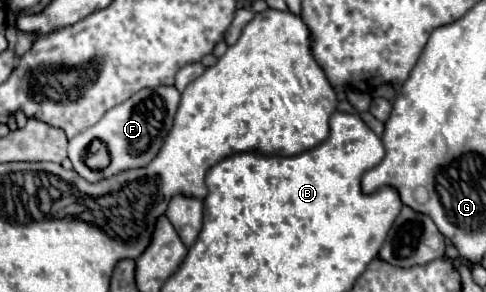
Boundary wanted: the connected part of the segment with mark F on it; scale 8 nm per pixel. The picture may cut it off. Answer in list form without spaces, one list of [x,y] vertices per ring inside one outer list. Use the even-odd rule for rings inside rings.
[[[175,87],[141,89],[131,99],[127,99],[125,103],[107,111],[99,123],[95,123],[85,133],[81,133],[69,141],[69,159],[73,163],[75,173],[79,173],[85,181],[99,183],[99,181],[103,181],[115,173],[149,165],[159,155],[159,149],[163,147],[163,141],[167,139],[167,133],[171,131],[175,113],[179,109],[179,97],[181,95]],[[93,139],[103,141],[107,151],[109,151],[109,157],[111,157],[111,165],[103,171],[91,171],[85,165],[85,153],[87,153],[89,143]]]

